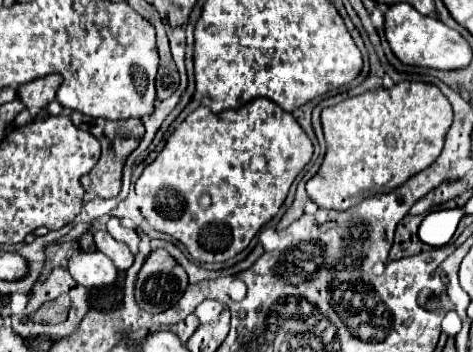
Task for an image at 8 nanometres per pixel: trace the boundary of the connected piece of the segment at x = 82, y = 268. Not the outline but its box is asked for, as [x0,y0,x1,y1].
[67,251,117,287]

